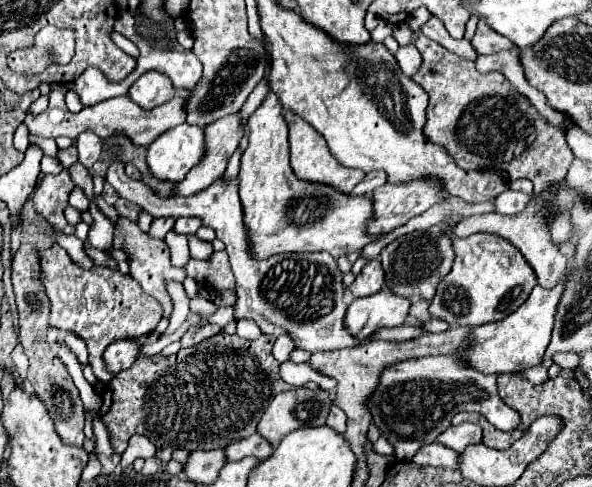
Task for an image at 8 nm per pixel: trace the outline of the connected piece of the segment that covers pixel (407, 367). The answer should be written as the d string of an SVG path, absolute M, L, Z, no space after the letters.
M426 356L426 358L414 358L414 360L404 360L400 364L388 366L382 376L380 384L374 392L374 396L368 400L368 406L374 416L374 424L380 428L380 432L390 440L390 444L396 448L396 458L398 460L412 460L412 456L424 446L436 442L440 432L444 432L450 426L450 420L458 412L478 412L486 416L498 430L502 432L514 432L520 424L520 414L510 410L500 398L496 390L496 380L498 374L482 374L470 364L466 364L458 356Z

